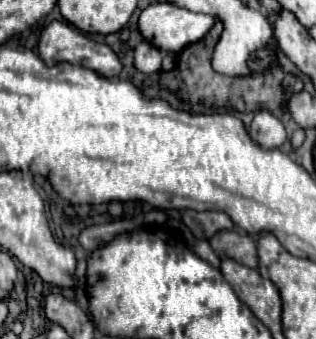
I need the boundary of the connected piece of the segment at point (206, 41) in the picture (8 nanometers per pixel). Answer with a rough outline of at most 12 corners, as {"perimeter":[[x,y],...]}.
{"perimeter":[[222,23],[184,47],[160,85],[182,101],[282,117],[284,71],[216,73]]}

